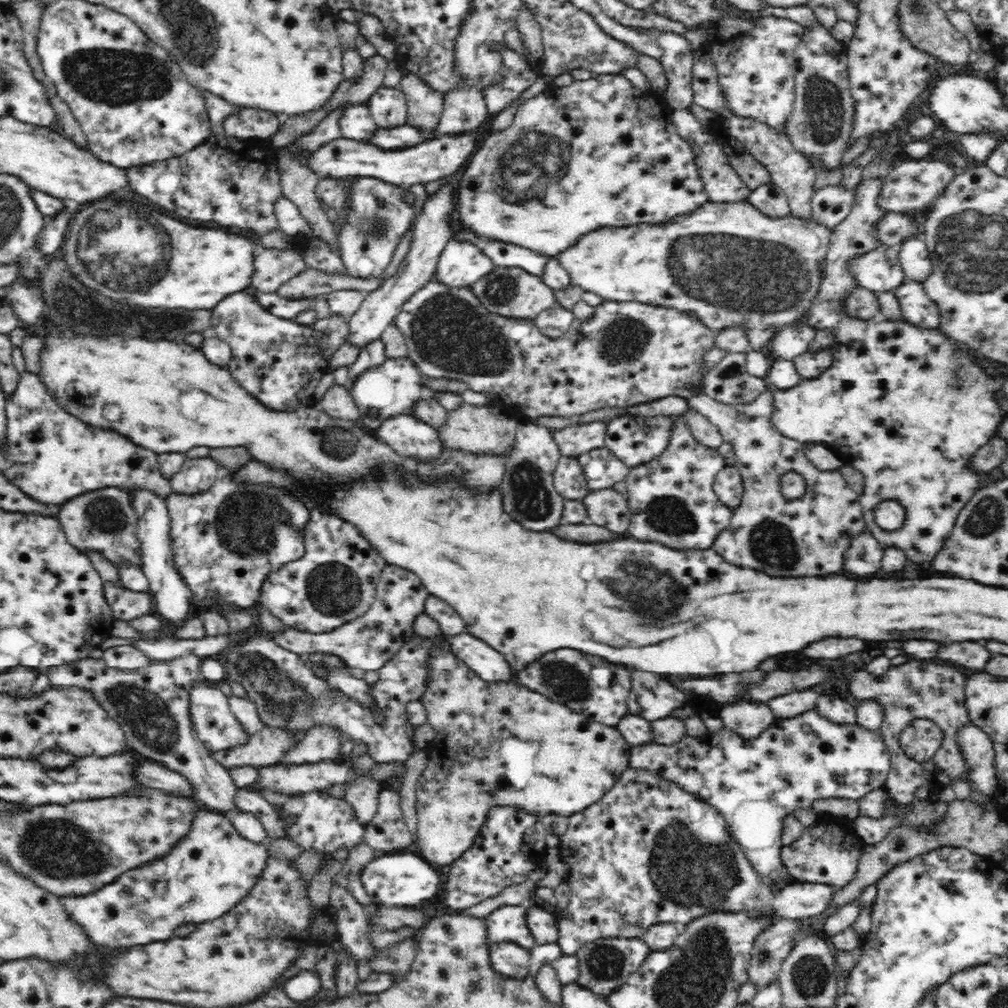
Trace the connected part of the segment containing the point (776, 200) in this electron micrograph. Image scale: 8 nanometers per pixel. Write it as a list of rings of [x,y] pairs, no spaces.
[[[772,182],[757,186],[750,193],[747,201],[768,218],[776,220],[776,218],[791,216],[791,208],[786,193]]]

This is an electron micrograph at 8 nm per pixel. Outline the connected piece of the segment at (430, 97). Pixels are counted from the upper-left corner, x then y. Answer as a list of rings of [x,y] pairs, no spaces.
[[[405,73],[398,87],[407,100],[407,115],[405,122],[423,132],[429,139],[437,139],[444,134],[438,133],[436,128],[442,118],[444,97],[436,92],[422,79],[413,73]]]

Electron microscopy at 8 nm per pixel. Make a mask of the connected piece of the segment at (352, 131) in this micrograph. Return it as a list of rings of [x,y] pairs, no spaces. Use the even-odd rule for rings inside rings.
[[[358,103],[345,105],[337,120],[341,136],[347,139],[366,140],[377,127],[370,114],[369,105]]]

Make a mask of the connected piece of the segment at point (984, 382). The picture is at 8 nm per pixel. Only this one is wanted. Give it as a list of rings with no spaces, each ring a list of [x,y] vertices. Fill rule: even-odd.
[[[878,173],[875,177],[862,179],[858,185],[855,186],[853,203],[851,204],[850,210],[840,222],[830,228],[831,231],[827,238],[827,251],[824,258],[826,276],[820,281],[818,294],[812,297],[810,301],[806,319],[810,325],[816,327],[816,330],[822,330],[828,327],[828,329],[834,331],[834,340],[832,340],[833,344],[831,345],[833,346],[832,349],[834,349],[834,362],[832,362],[832,366],[830,366],[824,374],[820,374],[816,378],[803,378],[796,386],[790,387],[789,389],[775,390],[771,422],[786,438],[791,438],[793,441],[801,443],[823,443],[838,455],[845,464],[858,469],[864,475],[864,490],[862,494],[859,495],[859,499],[861,500],[865,514],[867,531],[876,537],[876,540],[880,542],[884,548],[887,546],[898,546],[901,550],[904,550],[904,553],[910,560],[924,562],[924,560],[932,560],[932,558],[938,554],[939,548],[943,545],[943,540],[950,536],[950,532],[952,532],[952,528],[954,528],[960,510],[962,510],[964,504],[972,498],[972,494],[978,490],[978,487],[982,487],[987,485],[990,481],[994,481],[994,479],[984,473],[976,474],[968,470],[967,462],[969,461],[969,456],[973,455],[976,449],[986,444],[990,438],[994,436],[997,426],[1006,417],[997,403],[996,398],[993,398],[993,392],[998,389],[1001,390],[1004,375],[998,376],[998,378],[990,378],[975,362],[969,359],[965,351],[962,351],[962,345],[950,340],[939,329],[924,329],[907,323],[905,320],[888,321],[880,318],[875,320],[860,320],[858,318],[850,318],[839,311],[839,302],[844,297],[848,296],[848,294],[856,288],[855,286],[858,285],[851,277],[851,274],[845,269],[847,265],[846,261],[851,256],[866,252],[880,244],[880,239],[878,239],[878,224],[882,222],[882,218],[886,216],[887,212],[887,210],[880,207],[880,203],[878,203],[878,196],[880,196],[880,192],[882,192],[884,180],[885,178]],[[882,500],[898,500],[906,508],[907,522],[903,528],[894,530],[893,532],[887,532],[880,529],[880,527],[874,523],[872,508],[874,508],[878,502],[882,502]]]

